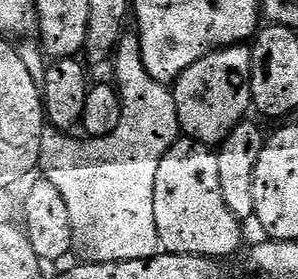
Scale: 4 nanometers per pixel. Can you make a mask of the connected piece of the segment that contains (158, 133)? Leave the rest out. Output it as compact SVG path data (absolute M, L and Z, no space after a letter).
M123 37L116 47L113 62L115 76L126 78L126 91L123 89L120 94L120 124L116 124L110 134L105 134L102 138L87 137L86 142L81 142L78 138L69 138L69 133L46 128L36 138L37 169L42 169L41 177L50 182L56 192L60 192L66 219L70 221L73 249L79 250L81 257L87 262L119 262L125 258L151 258L159 253L158 229L154 216L156 168L180 137L176 100L171 87L148 76L142 63L142 53L138 51L137 37Z

